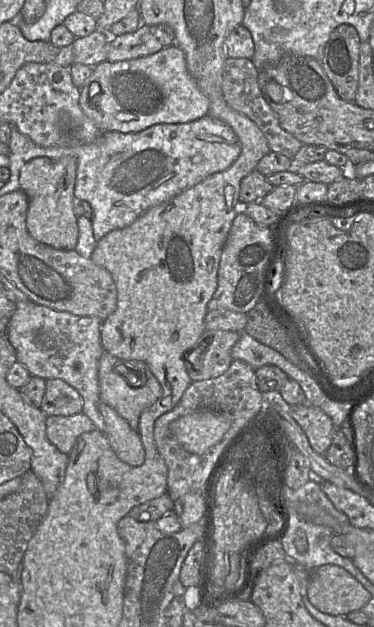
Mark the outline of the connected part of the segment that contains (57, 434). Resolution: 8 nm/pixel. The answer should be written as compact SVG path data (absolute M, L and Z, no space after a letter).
M84 413L72 416L47 416L46 418L48 440L65 454L71 452L81 434L94 429L94 423Z

